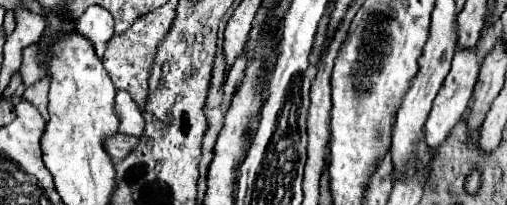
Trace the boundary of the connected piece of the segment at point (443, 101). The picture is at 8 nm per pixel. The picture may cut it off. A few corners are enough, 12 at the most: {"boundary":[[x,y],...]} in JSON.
{"boundary":[[457,50],[425,140],[433,152],[467,110],[483,60]]}

